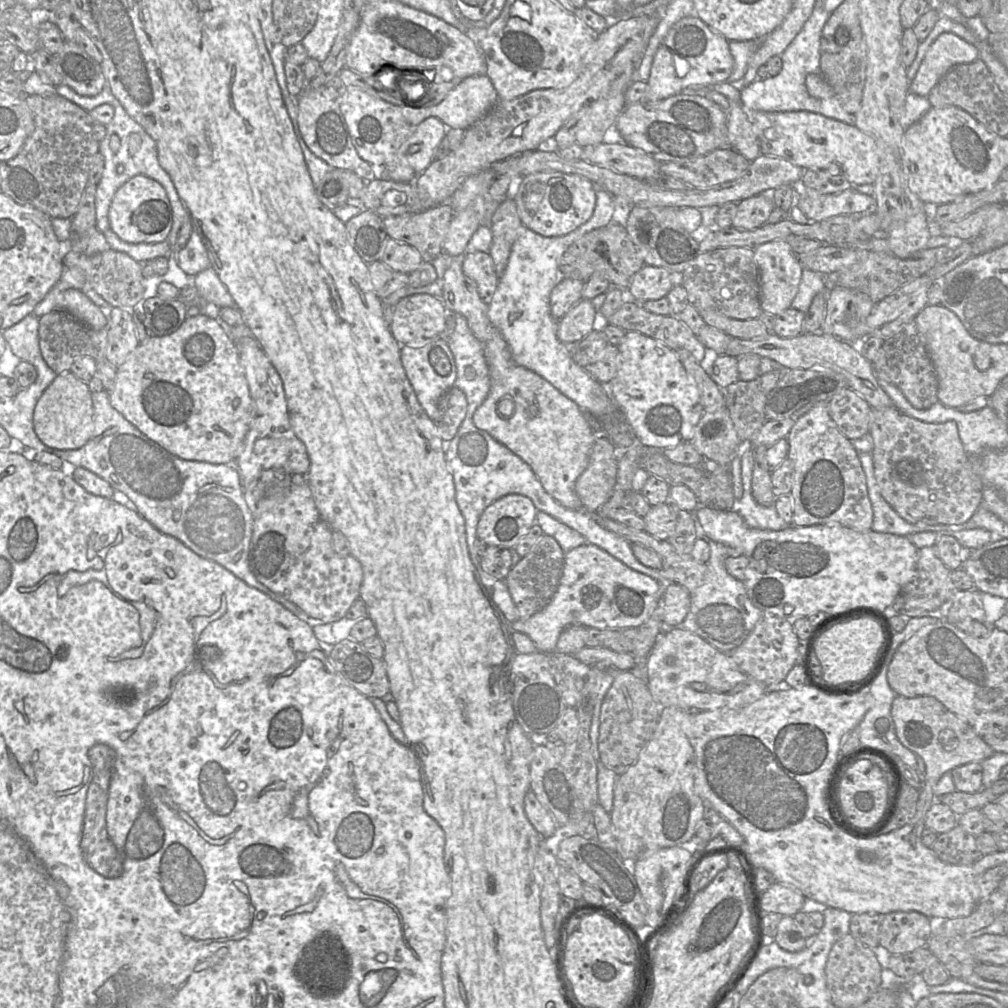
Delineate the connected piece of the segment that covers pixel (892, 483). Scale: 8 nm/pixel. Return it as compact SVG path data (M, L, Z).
M892 406L873 409L869 433L873 439L872 457L879 491L885 501L908 523L962 525L981 506L985 485L974 472L972 459L963 448L955 422L926 423Z

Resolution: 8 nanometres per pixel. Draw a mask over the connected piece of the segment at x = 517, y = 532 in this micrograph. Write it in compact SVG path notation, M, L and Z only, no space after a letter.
M507 494L483 511L478 525L478 539L486 545L514 548L536 523L538 509L522 494Z

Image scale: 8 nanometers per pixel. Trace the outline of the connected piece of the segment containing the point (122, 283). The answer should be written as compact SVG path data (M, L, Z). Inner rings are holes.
M109 248L93 256L87 256L85 253L70 250L64 256L63 264L69 269L80 270L91 288L114 308L133 309L143 299L144 277L141 265L126 253Z

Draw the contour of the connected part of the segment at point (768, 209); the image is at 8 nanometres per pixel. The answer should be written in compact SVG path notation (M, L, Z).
M758 194L737 203L737 212L732 227L752 230L764 225L775 208L770 194Z

